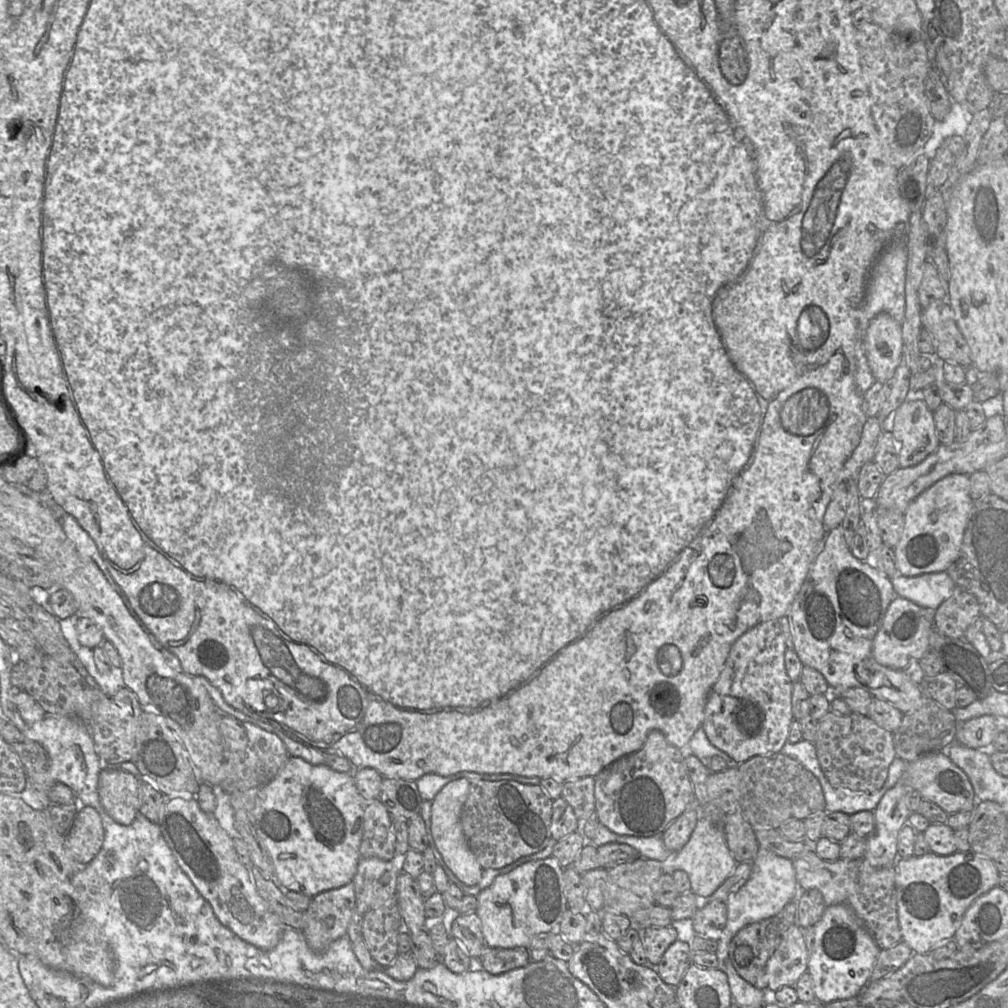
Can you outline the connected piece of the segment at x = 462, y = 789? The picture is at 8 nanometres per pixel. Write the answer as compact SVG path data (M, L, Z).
M461 777L447 783L432 800L429 847L439 866L447 867L463 884L474 886L480 881L483 869L468 846L460 821L469 788L470 781Z

